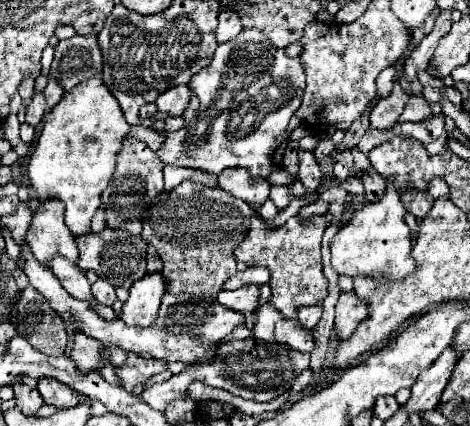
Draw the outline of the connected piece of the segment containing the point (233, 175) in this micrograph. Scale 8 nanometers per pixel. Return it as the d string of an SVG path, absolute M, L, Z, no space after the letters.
M240 168L224 170L224 174L218 176L218 186L252 206L264 204L270 194L270 184L266 180L252 178L248 170L240 170Z

